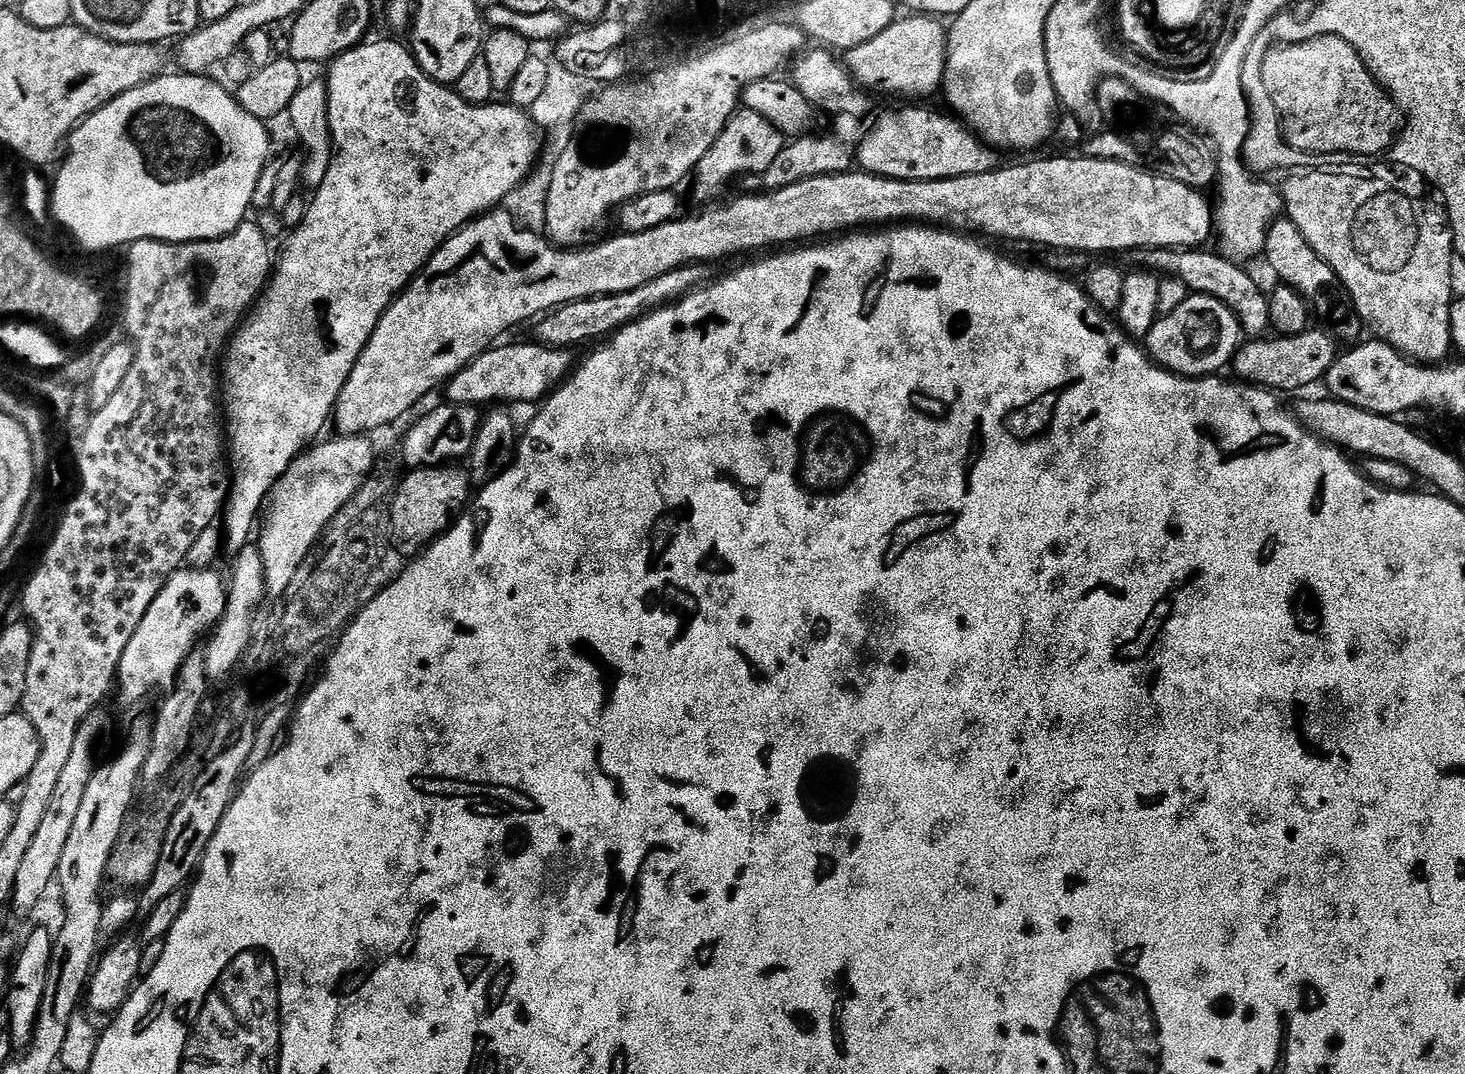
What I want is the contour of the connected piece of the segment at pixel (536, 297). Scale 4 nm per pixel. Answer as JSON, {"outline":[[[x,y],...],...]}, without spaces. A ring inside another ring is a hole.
{"outline":[[[1083,154],[1056,156],[1053,160],[1032,160],[1029,164],[1012,164],[1009,168],[1001,166],[986,174],[945,180],[895,180],[853,170],[833,176],[815,176],[763,194],[740,194],[737,200],[729,204],[709,207],[712,208],[709,212],[700,212],[697,216],[685,215],[666,222],[666,226],[654,226],[654,230],[638,234],[616,234],[613,240],[605,244],[575,250],[557,247],[539,231],[521,226],[512,212],[485,212],[455,232],[396,297],[386,314],[382,314],[336,404],[334,428],[336,424],[337,433],[359,436],[371,434],[375,428],[384,428],[402,419],[423,396],[430,395],[439,384],[440,387],[447,385],[469,362],[477,360],[483,352],[493,347],[503,332],[527,320],[535,321],[576,300],[638,290],[638,286],[646,286],[646,282],[654,282],[654,278],[662,278],[662,274],[670,274],[670,270],[678,270],[687,264],[707,265],[708,260],[724,260],[727,256],[740,256],[743,252],[756,252],[759,248],[776,250],[781,246],[796,246],[817,238],[832,238],[849,230],[899,226],[905,222],[963,230],[993,241],[1017,240],[1020,244],[1041,244],[1044,248],[1060,248],[1056,250],[1064,254],[1128,252],[1131,248],[1183,250],[1207,245],[1207,240],[1212,240],[1214,236],[1214,208],[1211,203],[1208,205],[1204,197],[1207,195],[1186,186],[1181,180],[1144,170],[1135,164],[1096,160]]]}

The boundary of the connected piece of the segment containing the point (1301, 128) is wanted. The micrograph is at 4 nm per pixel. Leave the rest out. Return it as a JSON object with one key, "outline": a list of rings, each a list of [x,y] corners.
{"outline":[[[1337,36],[1269,51],[1262,78],[1278,106],[1284,140],[1294,150],[1319,156],[1374,156],[1387,153],[1403,129],[1403,112],[1362,62],[1358,50]]]}

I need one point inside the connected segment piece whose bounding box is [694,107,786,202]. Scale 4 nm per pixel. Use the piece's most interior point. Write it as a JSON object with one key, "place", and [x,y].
{"place":[749,143]}

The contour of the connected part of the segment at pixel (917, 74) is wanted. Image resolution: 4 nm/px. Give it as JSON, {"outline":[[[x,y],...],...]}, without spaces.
{"outline":[[[908,14],[905,17],[905,20],[903,18],[897,19],[882,34],[878,34],[878,38],[870,38],[870,42],[866,42],[862,46],[847,49],[846,56],[848,56],[848,60],[846,59],[846,67],[852,73],[853,80],[869,93],[877,94],[876,92],[881,92],[884,96],[928,96],[931,92],[939,93],[941,91],[944,82],[944,71],[948,65],[948,33],[945,25],[940,25],[941,21],[937,17],[927,14]]]}

